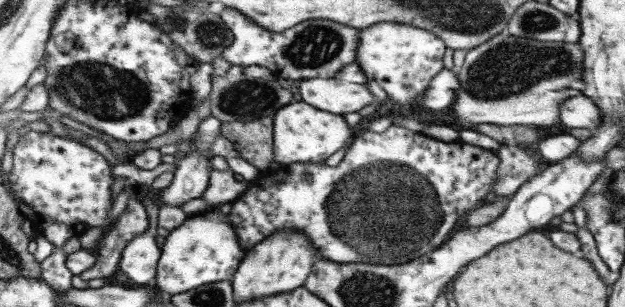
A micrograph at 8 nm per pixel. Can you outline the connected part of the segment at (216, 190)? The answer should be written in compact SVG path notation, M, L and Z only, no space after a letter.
M229 168L225 171L211 169L207 187L200 198L211 208L237 199L250 186L250 180L237 181L233 178L233 174L234 172Z

